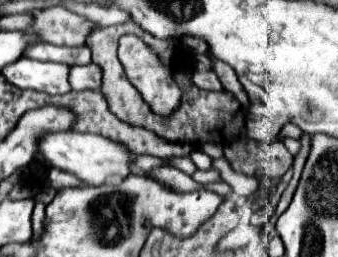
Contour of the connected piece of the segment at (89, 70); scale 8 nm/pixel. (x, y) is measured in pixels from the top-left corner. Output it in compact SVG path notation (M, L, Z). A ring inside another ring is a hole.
M97 64L87 66L73 66L69 74L69 82L73 90L99 90L101 88L101 68Z

